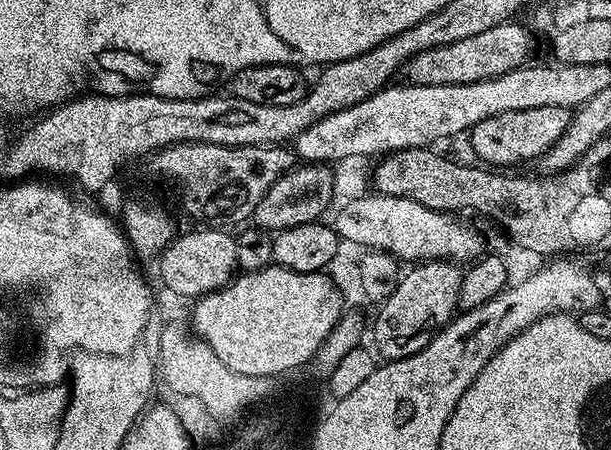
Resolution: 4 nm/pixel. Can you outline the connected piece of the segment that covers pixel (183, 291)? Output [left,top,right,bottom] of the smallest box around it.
[157,231,239,301]

